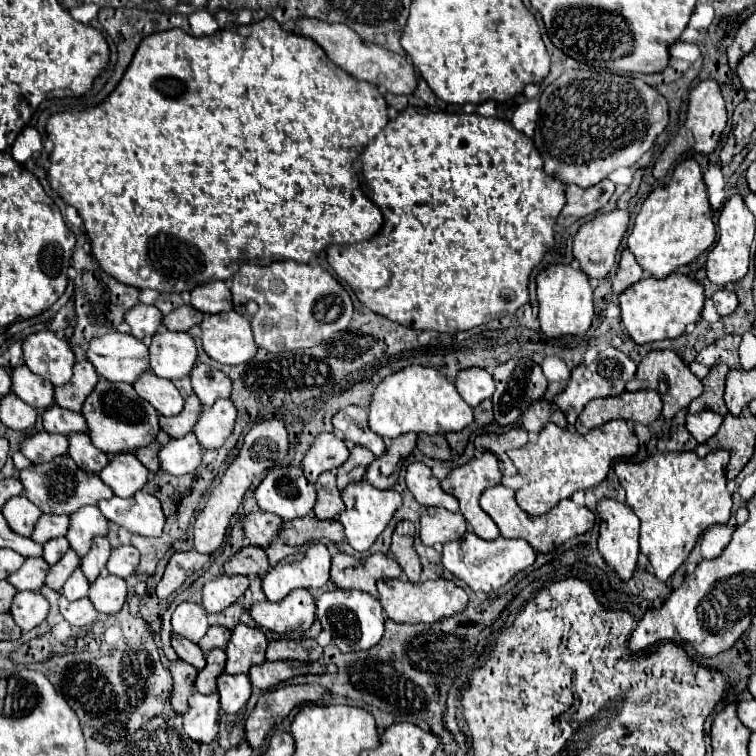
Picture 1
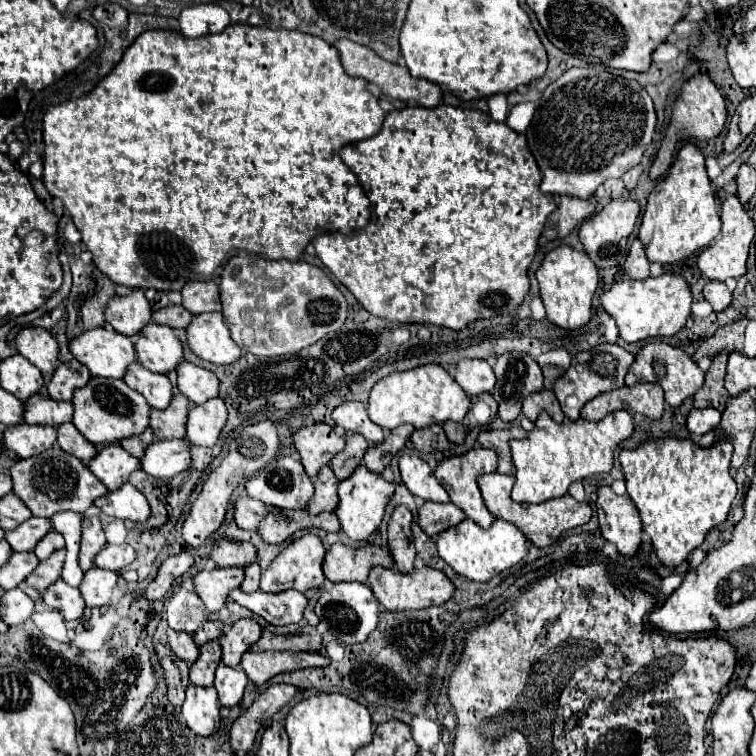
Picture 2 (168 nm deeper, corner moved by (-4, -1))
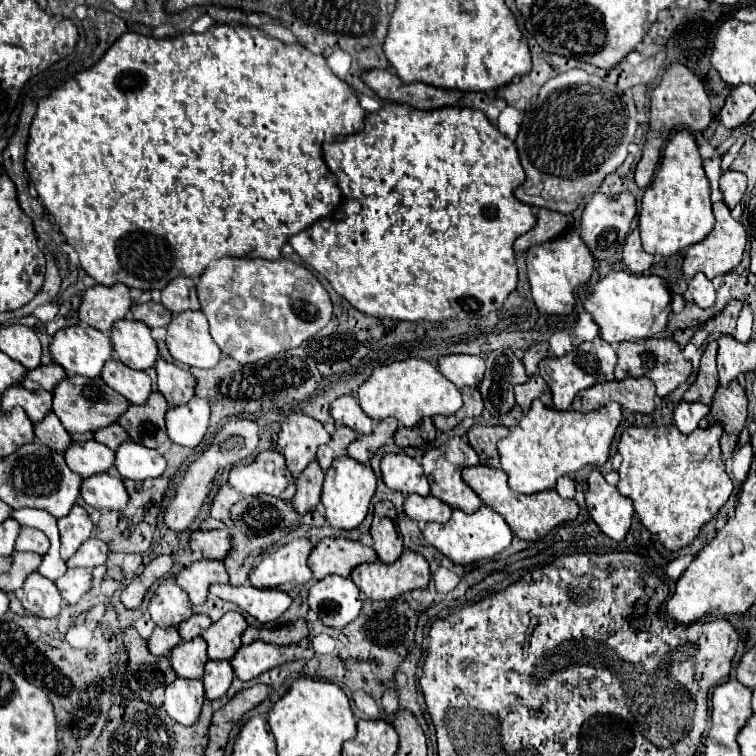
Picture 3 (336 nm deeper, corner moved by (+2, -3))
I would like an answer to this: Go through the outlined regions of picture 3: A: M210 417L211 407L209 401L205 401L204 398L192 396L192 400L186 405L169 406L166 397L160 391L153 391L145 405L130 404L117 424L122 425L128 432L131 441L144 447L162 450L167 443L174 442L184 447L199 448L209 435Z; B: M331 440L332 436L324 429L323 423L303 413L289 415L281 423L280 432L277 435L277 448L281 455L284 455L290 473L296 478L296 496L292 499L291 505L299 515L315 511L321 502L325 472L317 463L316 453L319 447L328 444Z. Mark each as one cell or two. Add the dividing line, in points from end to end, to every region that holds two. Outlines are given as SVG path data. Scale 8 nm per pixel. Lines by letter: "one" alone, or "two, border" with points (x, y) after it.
A: two, border (169, 406), (165, 412), (165, 429), (170, 441)
B: two, border (315, 460), (305, 468), (296, 478)

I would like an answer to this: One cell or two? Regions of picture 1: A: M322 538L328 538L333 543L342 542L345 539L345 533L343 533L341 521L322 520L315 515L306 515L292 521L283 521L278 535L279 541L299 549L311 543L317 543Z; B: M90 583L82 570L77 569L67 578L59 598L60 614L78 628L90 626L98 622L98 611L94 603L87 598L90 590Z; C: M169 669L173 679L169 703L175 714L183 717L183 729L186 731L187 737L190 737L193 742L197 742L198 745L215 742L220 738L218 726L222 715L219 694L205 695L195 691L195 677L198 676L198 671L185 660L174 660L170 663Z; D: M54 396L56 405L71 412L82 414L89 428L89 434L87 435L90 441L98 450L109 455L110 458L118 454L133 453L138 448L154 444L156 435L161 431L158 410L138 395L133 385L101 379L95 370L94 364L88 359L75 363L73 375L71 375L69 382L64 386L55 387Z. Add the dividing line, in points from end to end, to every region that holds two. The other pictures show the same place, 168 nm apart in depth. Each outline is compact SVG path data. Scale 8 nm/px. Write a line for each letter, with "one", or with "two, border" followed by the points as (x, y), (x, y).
A: one
B: two, border (61, 595), (70, 601), (76, 601), (82, 597), (86, 598)
C: two, border (194, 690), (188, 698), (188, 709), (183, 716)
D: two, border (100, 378), (82, 403), (81, 412)

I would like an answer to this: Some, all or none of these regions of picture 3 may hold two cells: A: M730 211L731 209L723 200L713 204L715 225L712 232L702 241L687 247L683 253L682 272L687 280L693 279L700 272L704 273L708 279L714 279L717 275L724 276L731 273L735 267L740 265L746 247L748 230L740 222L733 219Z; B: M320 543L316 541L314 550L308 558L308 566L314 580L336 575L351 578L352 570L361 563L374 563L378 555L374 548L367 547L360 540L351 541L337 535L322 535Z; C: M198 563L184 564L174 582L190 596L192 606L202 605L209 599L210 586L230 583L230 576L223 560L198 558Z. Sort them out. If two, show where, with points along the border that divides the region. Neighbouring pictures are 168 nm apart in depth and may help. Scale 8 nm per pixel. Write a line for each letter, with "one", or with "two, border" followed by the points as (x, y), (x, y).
A: one
B: one
C: one

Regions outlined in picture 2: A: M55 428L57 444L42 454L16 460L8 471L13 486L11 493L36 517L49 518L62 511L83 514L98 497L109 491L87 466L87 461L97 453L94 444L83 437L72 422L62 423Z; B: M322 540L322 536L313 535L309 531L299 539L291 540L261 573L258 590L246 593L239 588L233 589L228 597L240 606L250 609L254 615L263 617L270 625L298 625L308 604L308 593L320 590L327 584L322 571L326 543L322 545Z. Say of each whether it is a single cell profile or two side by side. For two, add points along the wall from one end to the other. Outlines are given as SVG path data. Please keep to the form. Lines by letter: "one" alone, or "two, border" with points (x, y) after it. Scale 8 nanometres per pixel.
A: two, border (57, 445), (72, 454), (86, 464)
B: two, border (259, 589), (266, 592), (275, 592), (293, 588), (306, 595)

